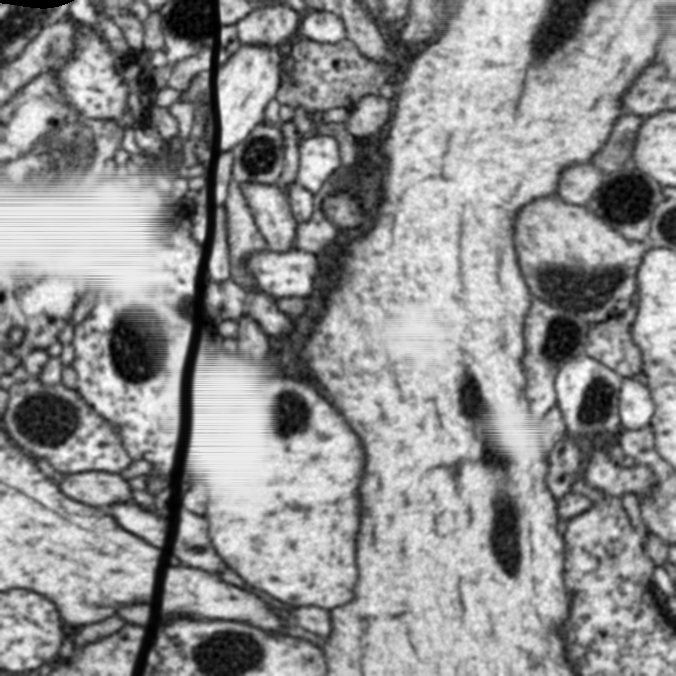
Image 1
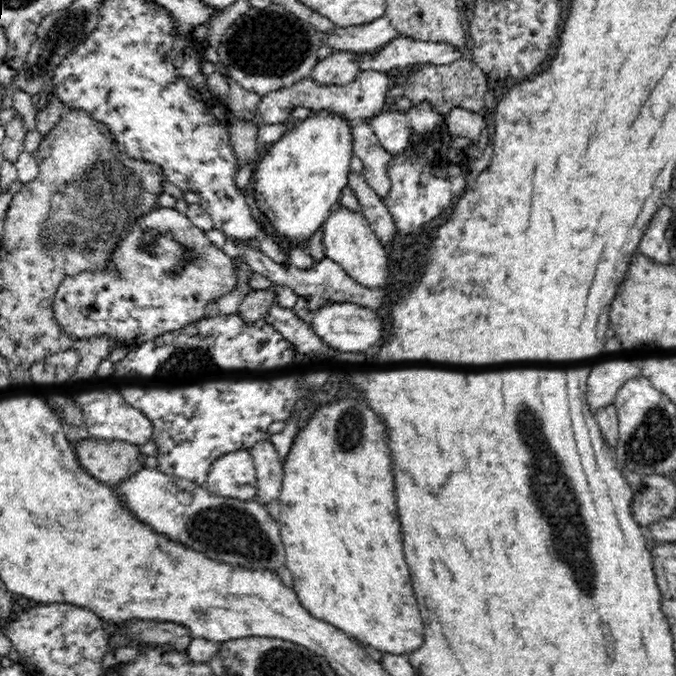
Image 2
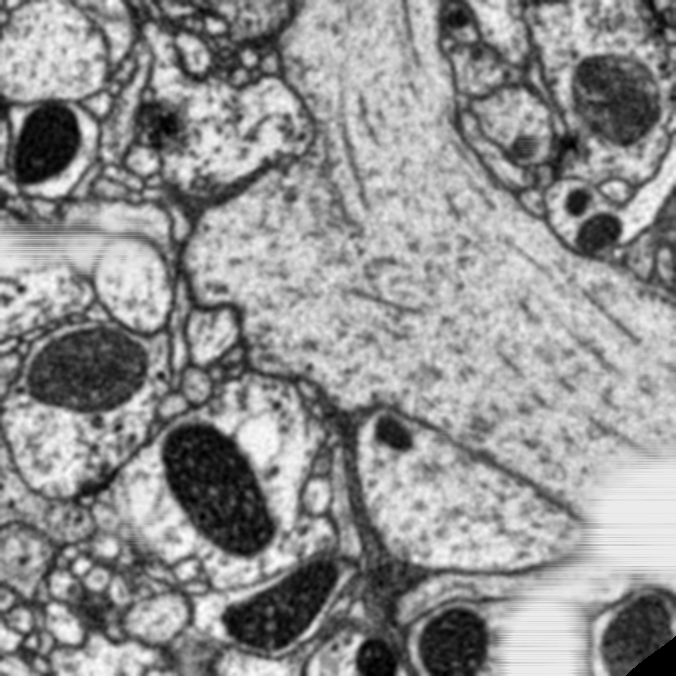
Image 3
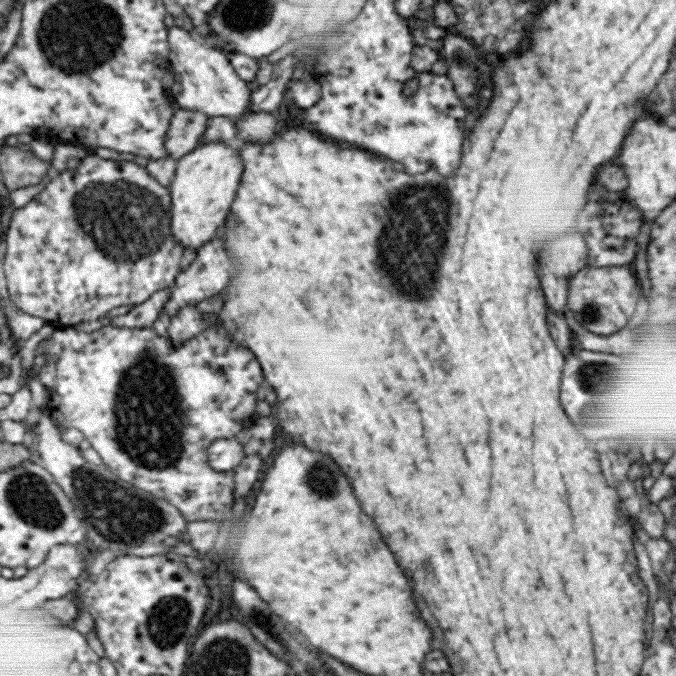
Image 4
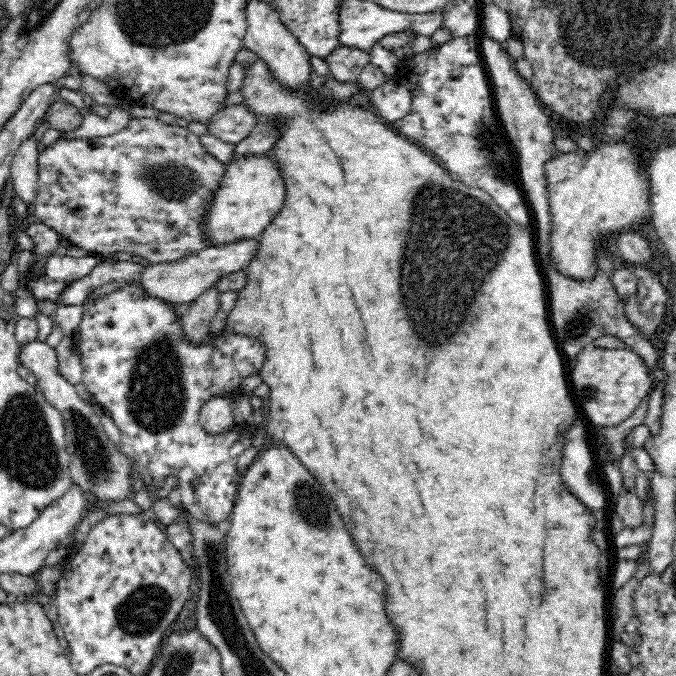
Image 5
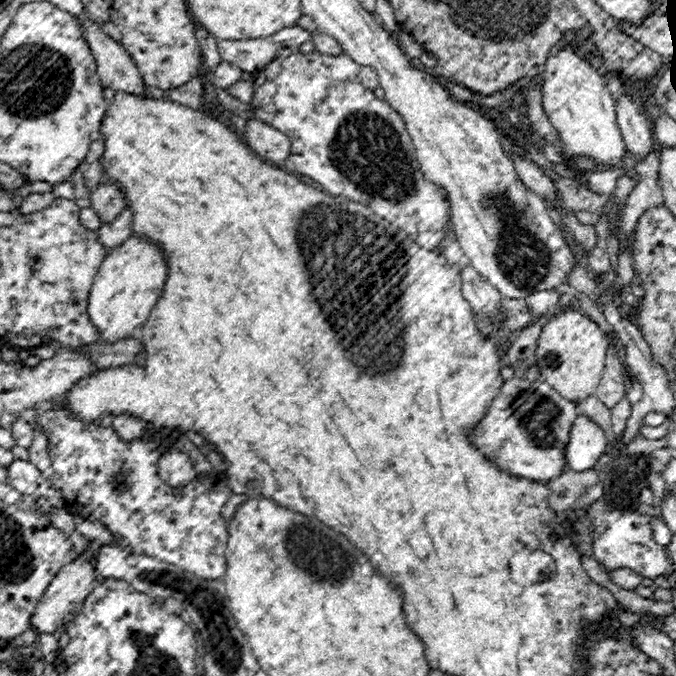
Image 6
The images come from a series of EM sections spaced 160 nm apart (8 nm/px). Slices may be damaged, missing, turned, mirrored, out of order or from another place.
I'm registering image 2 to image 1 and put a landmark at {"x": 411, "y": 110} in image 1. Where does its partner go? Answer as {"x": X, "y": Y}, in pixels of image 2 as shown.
{"x": 506, "y": 142}

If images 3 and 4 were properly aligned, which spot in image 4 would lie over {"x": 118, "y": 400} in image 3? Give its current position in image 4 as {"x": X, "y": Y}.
{"x": 124, "y": 265}

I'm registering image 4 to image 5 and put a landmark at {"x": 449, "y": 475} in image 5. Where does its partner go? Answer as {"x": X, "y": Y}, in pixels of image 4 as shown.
{"x": 465, "y": 430}

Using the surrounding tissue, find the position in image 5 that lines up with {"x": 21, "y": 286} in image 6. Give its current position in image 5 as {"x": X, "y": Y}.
{"x": 109, "y": 193}

